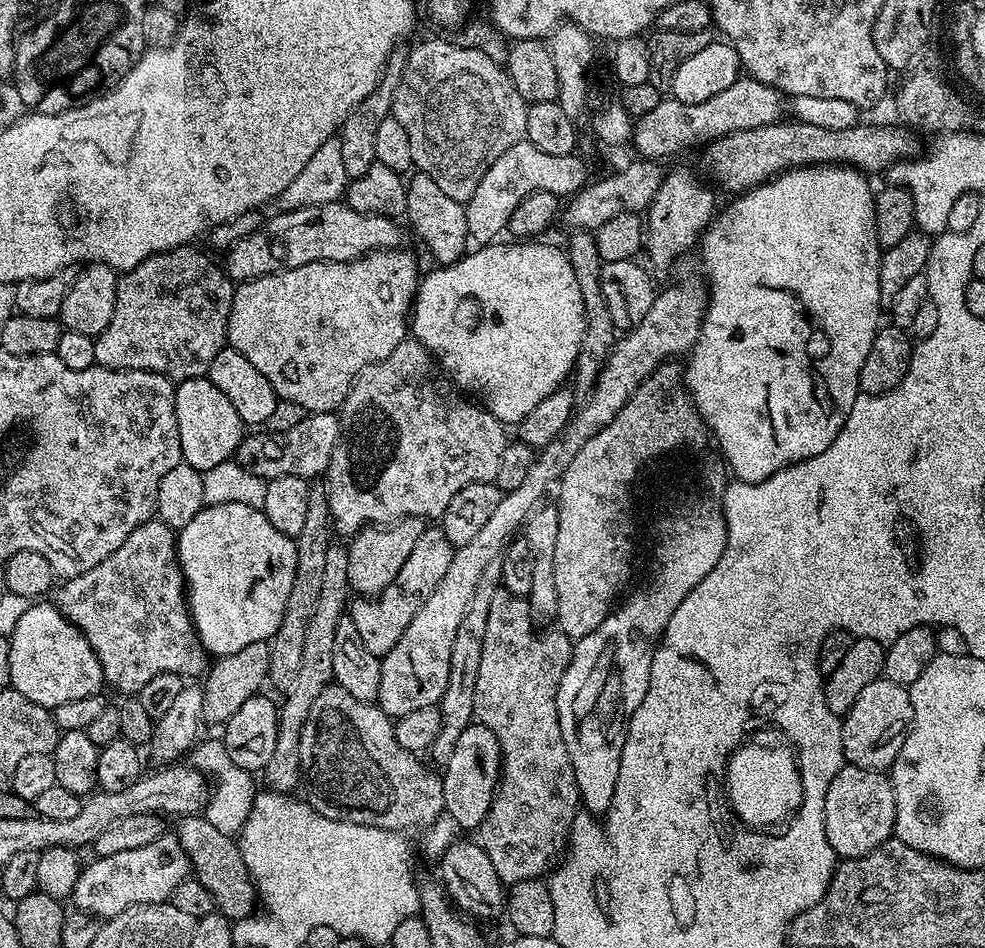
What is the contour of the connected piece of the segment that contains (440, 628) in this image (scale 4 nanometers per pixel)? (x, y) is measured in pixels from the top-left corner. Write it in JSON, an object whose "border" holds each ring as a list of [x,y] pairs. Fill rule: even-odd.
{"border":[[[703,283],[676,284],[665,292],[664,289],[657,291],[646,318],[642,318],[638,326],[627,329],[617,339],[612,353],[606,358],[606,366],[602,366],[598,382],[592,387],[587,401],[576,408],[572,419],[564,427],[564,433],[554,438],[554,442],[550,442],[545,448],[539,449],[534,466],[530,466],[530,474],[526,474],[522,486],[501,495],[498,507],[487,520],[486,526],[482,526],[480,533],[471,542],[466,542],[466,546],[453,551],[450,566],[446,566],[442,582],[434,586],[434,594],[426,598],[418,614],[414,614],[410,626],[406,626],[402,638],[398,638],[396,645],[382,657],[382,682],[378,703],[386,715],[399,718],[432,704],[439,705],[446,690],[446,678],[450,678],[450,649],[458,634],[458,625],[466,615],[466,606],[470,606],[470,598],[474,598],[474,590],[478,586],[478,578],[482,578],[482,570],[486,570],[486,565],[503,556],[505,548],[517,539],[524,523],[545,499],[543,496],[548,487],[551,484],[553,487],[563,476],[566,466],[574,462],[574,454],[578,454],[578,450],[582,450],[582,446],[586,446],[586,442],[594,438],[594,434],[598,434],[602,426],[609,424],[614,414],[622,410],[622,406],[626,406],[641,382],[659,364],[667,364],[680,358],[676,356],[683,357],[691,353],[700,337],[709,299],[708,289]]]}

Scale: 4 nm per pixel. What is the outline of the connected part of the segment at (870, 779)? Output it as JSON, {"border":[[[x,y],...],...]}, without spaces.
{"border":[[[845,763],[834,774],[830,790],[826,790],[824,807],[826,838],[837,857],[853,860],[870,854],[882,842],[893,839],[896,830],[896,799],[891,775],[887,771],[862,770],[862,766]]]}

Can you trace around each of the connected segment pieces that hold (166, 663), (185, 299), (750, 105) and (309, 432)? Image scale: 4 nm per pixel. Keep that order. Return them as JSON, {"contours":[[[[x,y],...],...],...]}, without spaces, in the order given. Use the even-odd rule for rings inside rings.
{"contours":[[[[159,518],[147,520],[145,524],[137,526],[134,534],[130,534],[130,538],[126,538],[126,542],[122,542],[122,546],[118,546],[118,550],[114,550],[114,554],[110,554],[110,558],[106,558],[106,562],[98,562],[98,566],[86,570],[86,574],[67,577],[55,589],[54,603],[56,607],[60,609],[60,613],[90,642],[94,654],[98,654],[98,660],[104,674],[105,685],[109,689],[112,687],[117,688],[120,692],[124,692],[120,694],[138,694],[142,690],[142,686],[146,686],[146,682],[150,682],[150,678],[158,678],[158,674],[173,672],[181,678],[200,678],[205,675],[206,669],[209,667],[209,653],[205,652],[204,647],[197,641],[196,629],[192,627],[192,616],[188,612],[188,598],[186,595],[184,575],[176,557],[176,538],[177,533],[173,529],[166,527]]],[[[196,246],[171,248],[169,252],[146,258],[117,279],[114,318],[110,318],[110,326],[106,326],[102,335],[95,337],[97,365],[125,372],[153,372],[173,382],[204,376],[210,362],[214,362],[214,354],[226,346],[233,291],[234,284],[227,271]]],[[[741,78],[734,86],[726,86],[722,94],[714,94],[714,98],[706,98],[706,102],[678,102],[671,98],[661,99],[650,114],[639,117],[635,121],[631,143],[641,157],[653,162],[663,161],[663,156],[672,156],[683,148],[691,146],[695,140],[711,142],[738,130],[754,130],[758,126],[775,124],[786,112],[785,97],[777,88],[763,84],[751,78]]],[[[313,412],[306,414],[298,426],[285,432],[256,430],[245,435],[236,447],[235,461],[250,474],[262,478],[265,482],[283,476],[297,476],[311,481],[312,476],[323,477],[327,473],[334,450],[340,441],[339,415],[330,412]]]]}

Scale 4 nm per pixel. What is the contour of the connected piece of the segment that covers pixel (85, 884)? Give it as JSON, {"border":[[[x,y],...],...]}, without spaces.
{"border":[[[165,834],[138,850],[122,850],[119,854],[96,856],[93,864],[85,863],[70,897],[79,911],[97,918],[111,918],[122,910],[139,904],[162,904],[183,880],[189,879],[188,855],[180,837]]]}

